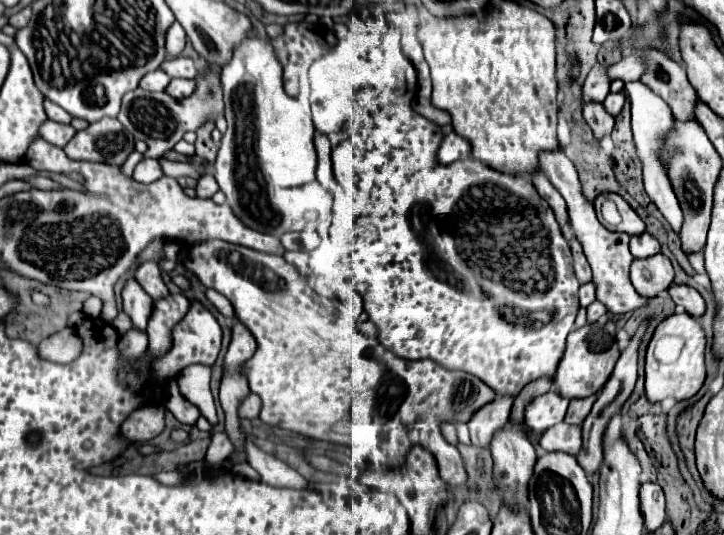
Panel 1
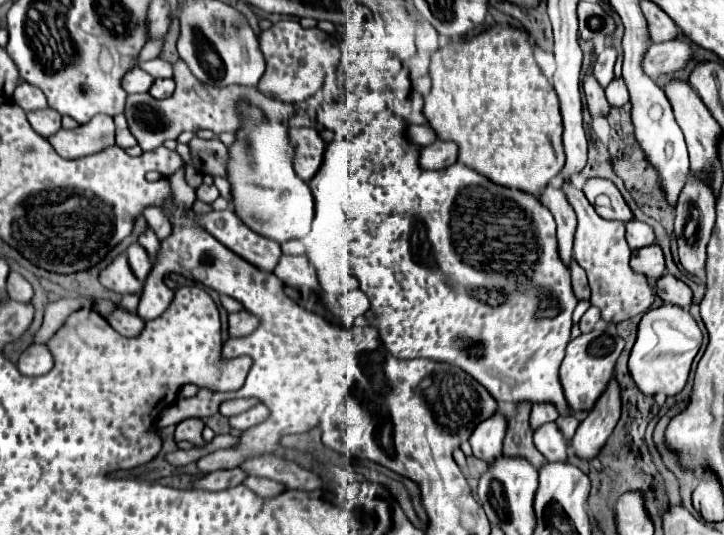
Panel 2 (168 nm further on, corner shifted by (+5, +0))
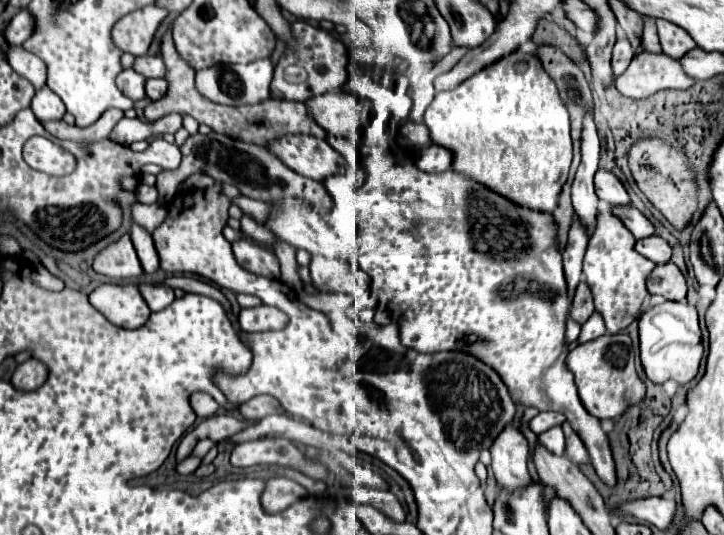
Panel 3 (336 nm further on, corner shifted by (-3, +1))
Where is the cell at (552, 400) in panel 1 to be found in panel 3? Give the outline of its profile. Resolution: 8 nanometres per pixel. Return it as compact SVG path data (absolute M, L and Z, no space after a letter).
M539 412L531 422L529 422L529 428L539 436L541 432L557 426L557 424L563 424L565 422L565 416L559 414L559 412Z

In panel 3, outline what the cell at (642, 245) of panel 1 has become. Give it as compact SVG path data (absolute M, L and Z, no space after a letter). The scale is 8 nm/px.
M615 206L611 208L615 216L619 216L623 220L623 224L631 230L631 234L639 240L639 238L649 238L655 234L653 224L633 206Z

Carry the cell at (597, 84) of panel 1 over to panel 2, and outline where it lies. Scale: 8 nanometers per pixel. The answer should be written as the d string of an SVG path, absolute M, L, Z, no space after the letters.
M605 47L597 59L595 59L595 65L593 65L593 73L597 77L597 81L607 87L611 83L611 79L615 77L613 75L613 67L615 67L615 61L617 61L617 49L613 47Z

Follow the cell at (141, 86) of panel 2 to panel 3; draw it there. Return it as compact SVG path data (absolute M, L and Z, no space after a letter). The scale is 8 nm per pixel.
M123 70L117 76L117 88L133 100L141 100L145 98L145 80L147 78L135 70Z

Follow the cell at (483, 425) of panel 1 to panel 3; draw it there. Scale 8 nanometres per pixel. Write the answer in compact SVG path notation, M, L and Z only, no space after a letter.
M513 422L511 426L505 426L505 430L493 440L489 452L491 452L491 468L495 472L497 482L503 488L515 490L529 484L531 480L527 470L529 444Z

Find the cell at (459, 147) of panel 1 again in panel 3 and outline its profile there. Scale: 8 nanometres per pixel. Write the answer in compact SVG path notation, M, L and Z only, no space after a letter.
M431 144L431 146L421 150L415 164L425 172L445 172L453 164L453 152L443 148L443 146Z

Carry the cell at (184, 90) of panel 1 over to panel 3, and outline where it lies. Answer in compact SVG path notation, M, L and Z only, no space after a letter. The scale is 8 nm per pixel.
M161 78L161 80L147 80L145 92L147 92L147 96L149 96L151 100L163 98L163 96L167 94L167 82L165 82L165 78Z

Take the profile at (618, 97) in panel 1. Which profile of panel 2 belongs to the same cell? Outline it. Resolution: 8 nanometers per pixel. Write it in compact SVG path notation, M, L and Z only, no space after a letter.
M623 77L613 79L613 81L607 85L605 93L607 93L607 101L609 101L611 105L615 105L615 107L621 107L621 105L625 105L625 103L629 101L629 91L627 91L627 85L625 85Z

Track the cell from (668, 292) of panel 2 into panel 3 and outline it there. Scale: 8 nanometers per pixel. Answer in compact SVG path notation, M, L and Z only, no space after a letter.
M673 262L655 266L655 270L651 272L651 276L647 280L647 288L651 294L659 294L665 300L679 302L679 300L687 298L685 276Z

